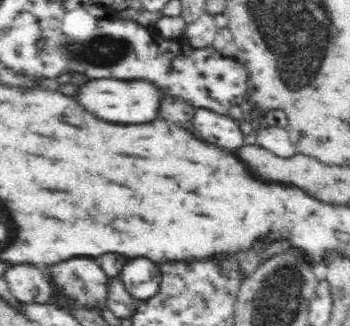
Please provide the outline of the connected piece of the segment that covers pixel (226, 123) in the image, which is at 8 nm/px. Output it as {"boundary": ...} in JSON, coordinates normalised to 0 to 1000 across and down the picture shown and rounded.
{"boundary":[[[560,331],[551,383],[574,426],[603,433],[643,457],[677,457],[694,442],[697,414],[683,399],[683,377],[663,359],[614,347],[600,334]]]}

